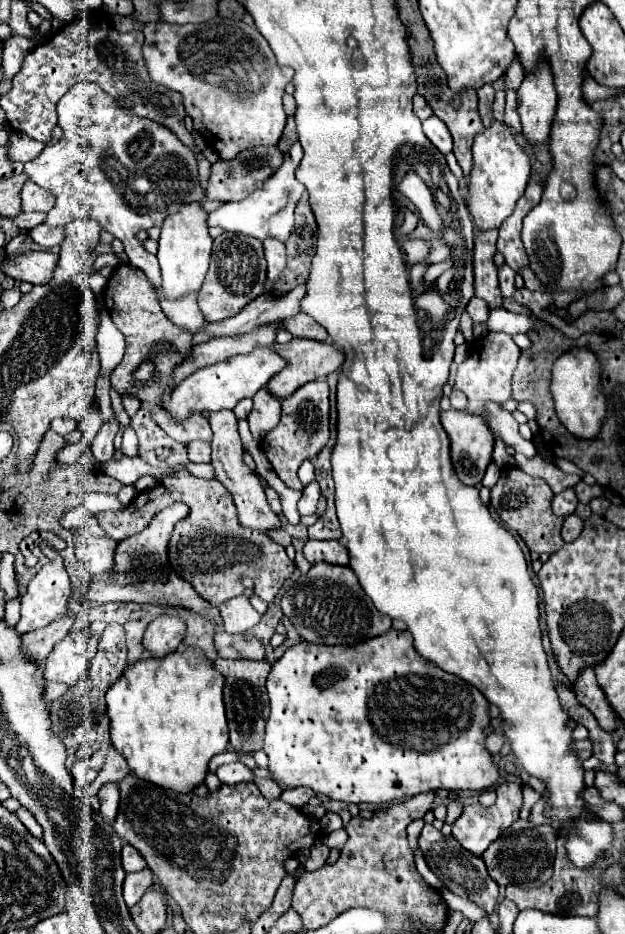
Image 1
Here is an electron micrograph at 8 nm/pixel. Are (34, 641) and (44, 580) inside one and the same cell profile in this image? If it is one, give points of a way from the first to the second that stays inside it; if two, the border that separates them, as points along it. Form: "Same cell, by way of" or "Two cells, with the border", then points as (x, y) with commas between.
Two cells, with the border (22, 637), (26, 636), (29, 632), (46, 628), (48, 625), (63, 619), (69, 611)

